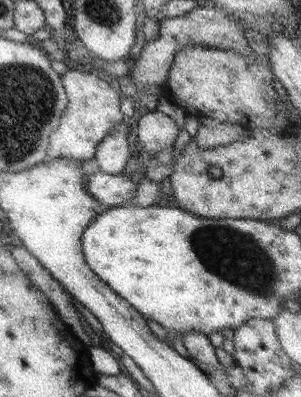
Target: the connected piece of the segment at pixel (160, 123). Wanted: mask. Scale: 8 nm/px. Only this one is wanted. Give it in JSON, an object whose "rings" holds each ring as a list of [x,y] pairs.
{"rings":[[[158,110],[143,115],[137,122],[137,128],[138,142],[151,156],[167,145],[174,145],[180,133],[175,121]]]}

